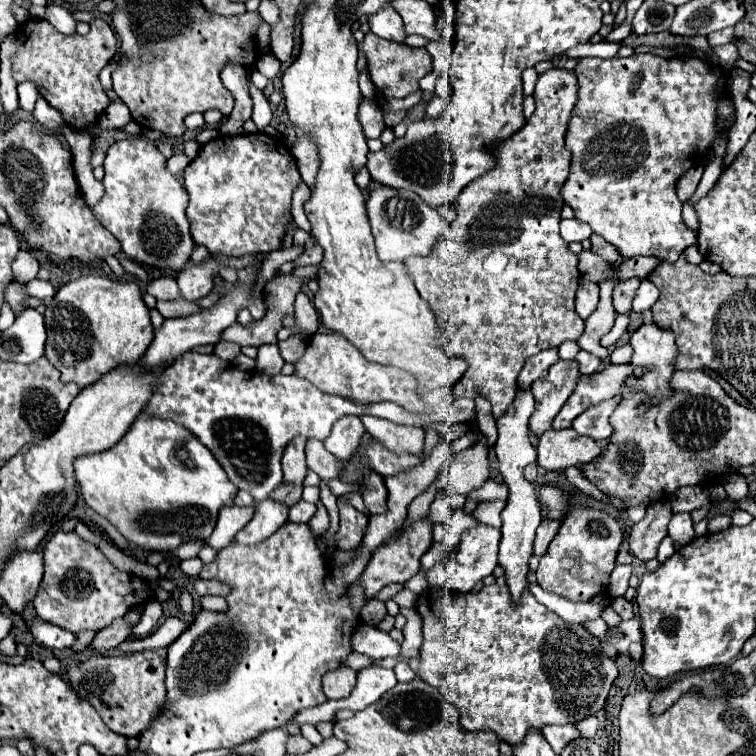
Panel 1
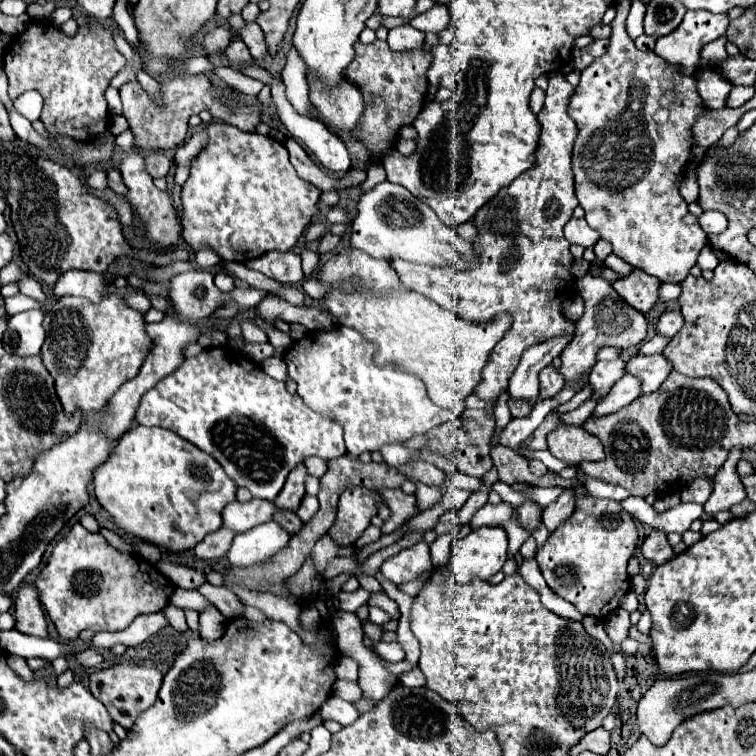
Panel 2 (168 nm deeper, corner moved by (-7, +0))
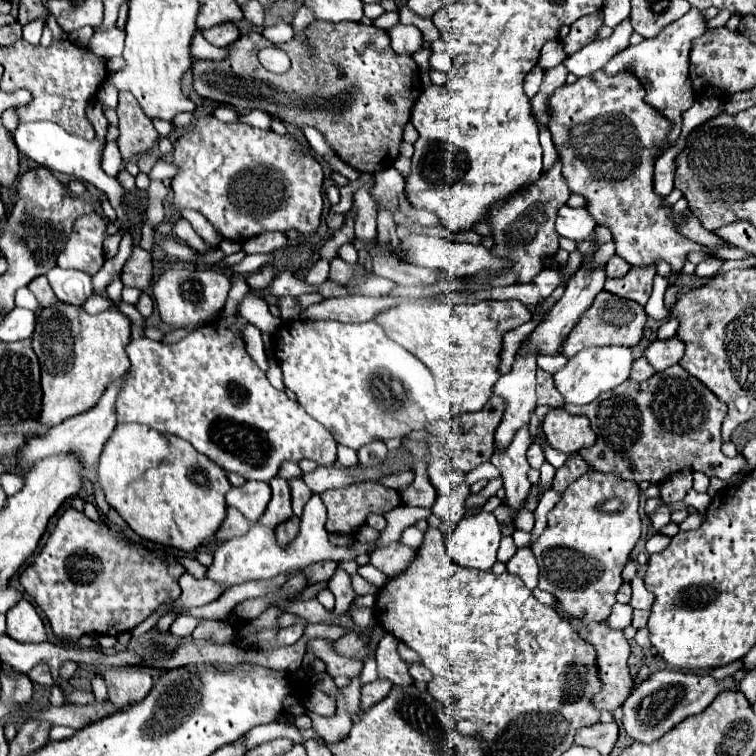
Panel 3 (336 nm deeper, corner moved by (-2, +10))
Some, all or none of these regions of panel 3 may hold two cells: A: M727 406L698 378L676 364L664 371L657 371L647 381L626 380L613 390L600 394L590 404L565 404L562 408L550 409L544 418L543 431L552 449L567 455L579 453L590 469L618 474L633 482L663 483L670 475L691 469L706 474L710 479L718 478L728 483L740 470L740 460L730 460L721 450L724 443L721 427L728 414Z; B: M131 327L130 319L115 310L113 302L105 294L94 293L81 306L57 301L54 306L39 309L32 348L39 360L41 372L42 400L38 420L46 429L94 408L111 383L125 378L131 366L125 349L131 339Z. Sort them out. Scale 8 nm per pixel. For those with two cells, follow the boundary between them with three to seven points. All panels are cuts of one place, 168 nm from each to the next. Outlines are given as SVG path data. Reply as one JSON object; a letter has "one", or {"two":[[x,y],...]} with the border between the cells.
{"A":{"two":[[564,407],[570,413],[584,414],[595,434],[594,443],[582,447],[579,452]]},"B":{"two":[[81,306],[90,314],[112,307]]}}

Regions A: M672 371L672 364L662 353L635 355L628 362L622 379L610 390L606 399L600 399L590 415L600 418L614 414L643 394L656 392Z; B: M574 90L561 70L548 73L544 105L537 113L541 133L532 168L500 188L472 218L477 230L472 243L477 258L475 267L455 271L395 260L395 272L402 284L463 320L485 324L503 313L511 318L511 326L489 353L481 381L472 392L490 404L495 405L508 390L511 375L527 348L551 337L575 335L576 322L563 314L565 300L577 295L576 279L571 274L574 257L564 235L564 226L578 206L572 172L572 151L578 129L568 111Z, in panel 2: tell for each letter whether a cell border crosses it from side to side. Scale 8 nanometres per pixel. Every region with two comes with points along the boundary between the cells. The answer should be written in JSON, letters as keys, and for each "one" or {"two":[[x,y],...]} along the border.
{"A":{"two":[[624,375],[633,375],[639,381],[641,394]]},"B":"one"}

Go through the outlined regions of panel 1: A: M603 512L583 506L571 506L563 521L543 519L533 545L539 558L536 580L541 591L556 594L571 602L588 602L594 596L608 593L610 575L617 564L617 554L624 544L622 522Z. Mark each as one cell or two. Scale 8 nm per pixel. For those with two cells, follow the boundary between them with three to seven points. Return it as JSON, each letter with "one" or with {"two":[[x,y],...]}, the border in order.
{"A":{"two":[[561,521],[557,532],[549,542],[543,555],[539,558]]}}

